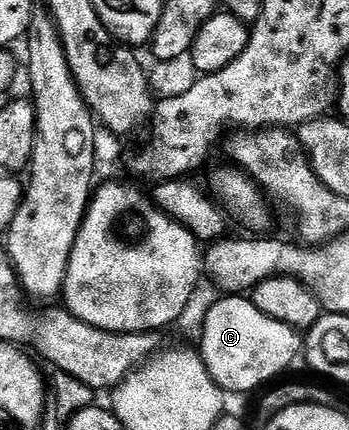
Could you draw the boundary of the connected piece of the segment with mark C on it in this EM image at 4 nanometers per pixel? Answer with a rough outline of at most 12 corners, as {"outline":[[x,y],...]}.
{"outline":[[245,296],[218,297],[201,361],[230,395],[272,383],[303,346]]}

